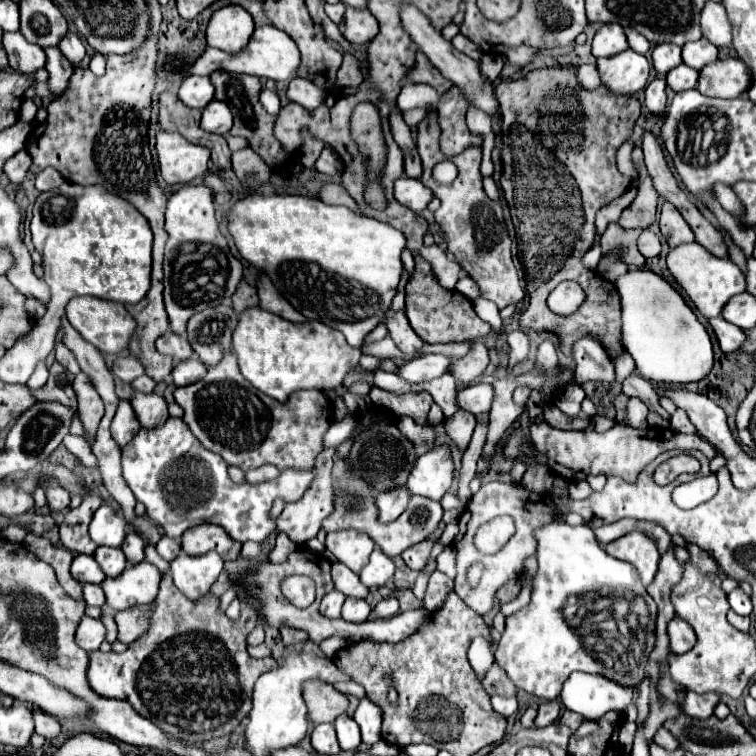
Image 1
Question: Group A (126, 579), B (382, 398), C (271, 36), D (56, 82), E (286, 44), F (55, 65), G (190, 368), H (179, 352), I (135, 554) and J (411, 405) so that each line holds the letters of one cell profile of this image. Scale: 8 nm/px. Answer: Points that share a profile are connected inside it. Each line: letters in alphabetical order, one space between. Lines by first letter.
A
B J
C E
D F
G
H
I

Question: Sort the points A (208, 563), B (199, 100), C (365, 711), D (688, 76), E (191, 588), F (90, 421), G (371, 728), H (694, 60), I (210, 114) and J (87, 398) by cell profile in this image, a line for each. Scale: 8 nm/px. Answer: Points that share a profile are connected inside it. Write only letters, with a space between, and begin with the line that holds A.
A E
B
C G
D
F J
H
I

